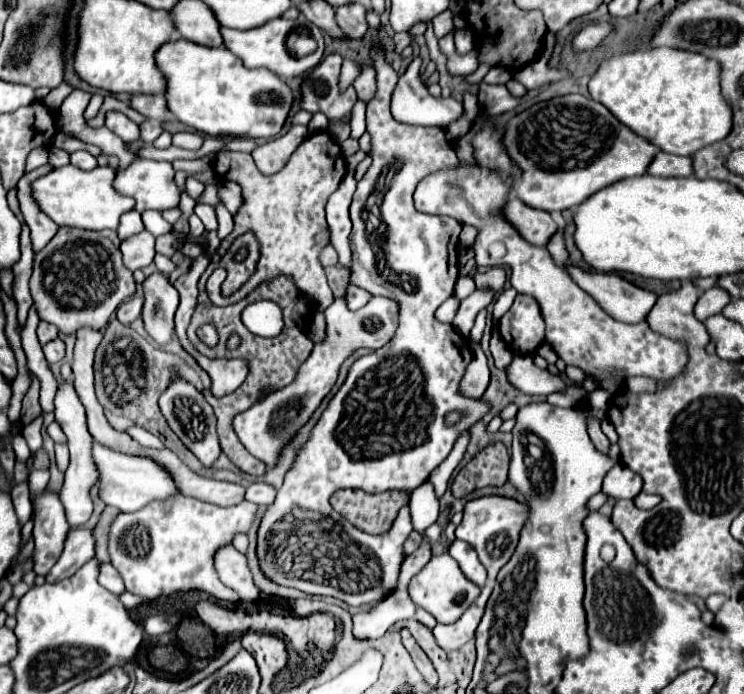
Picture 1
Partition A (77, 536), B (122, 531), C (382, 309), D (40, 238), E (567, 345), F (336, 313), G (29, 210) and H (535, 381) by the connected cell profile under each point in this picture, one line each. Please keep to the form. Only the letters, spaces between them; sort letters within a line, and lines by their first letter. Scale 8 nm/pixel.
A
B
C F
D G
E
H

